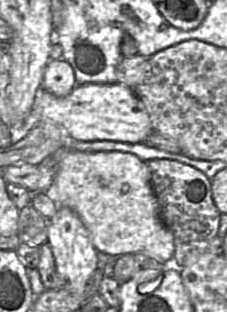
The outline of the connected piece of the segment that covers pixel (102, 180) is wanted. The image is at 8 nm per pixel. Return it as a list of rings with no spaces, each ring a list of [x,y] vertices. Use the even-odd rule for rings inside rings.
[[[65,149],[47,195],[59,207],[74,211],[91,235],[97,251],[120,256],[144,253],[160,262],[171,262],[174,235],[160,218],[147,162],[126,152],[81,152]]]

